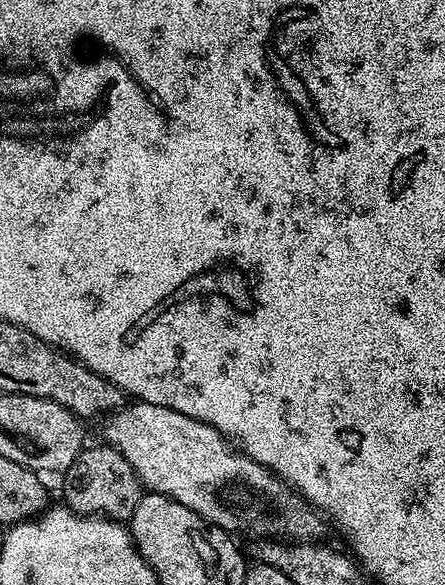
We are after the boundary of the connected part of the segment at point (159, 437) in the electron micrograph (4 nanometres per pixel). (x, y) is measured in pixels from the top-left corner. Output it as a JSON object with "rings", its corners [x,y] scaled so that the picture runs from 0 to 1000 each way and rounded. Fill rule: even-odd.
{"rings":[[[317,687],[294,692],[294,697],[270,697],[236,720],[240,725],[234,752],[294,791],[299,803],[319,821],[321,836],[357,841],[404,858],[404,865],[422,865],[422,872],[449,879],[449,885],[519,913],[566,909],[571,916],[604,916],[647,926],[706,926],[721,918],[715,915],[724,909],[726,877],[697,867],[604,800],[528,764],[494,735],[369,694]]]}

